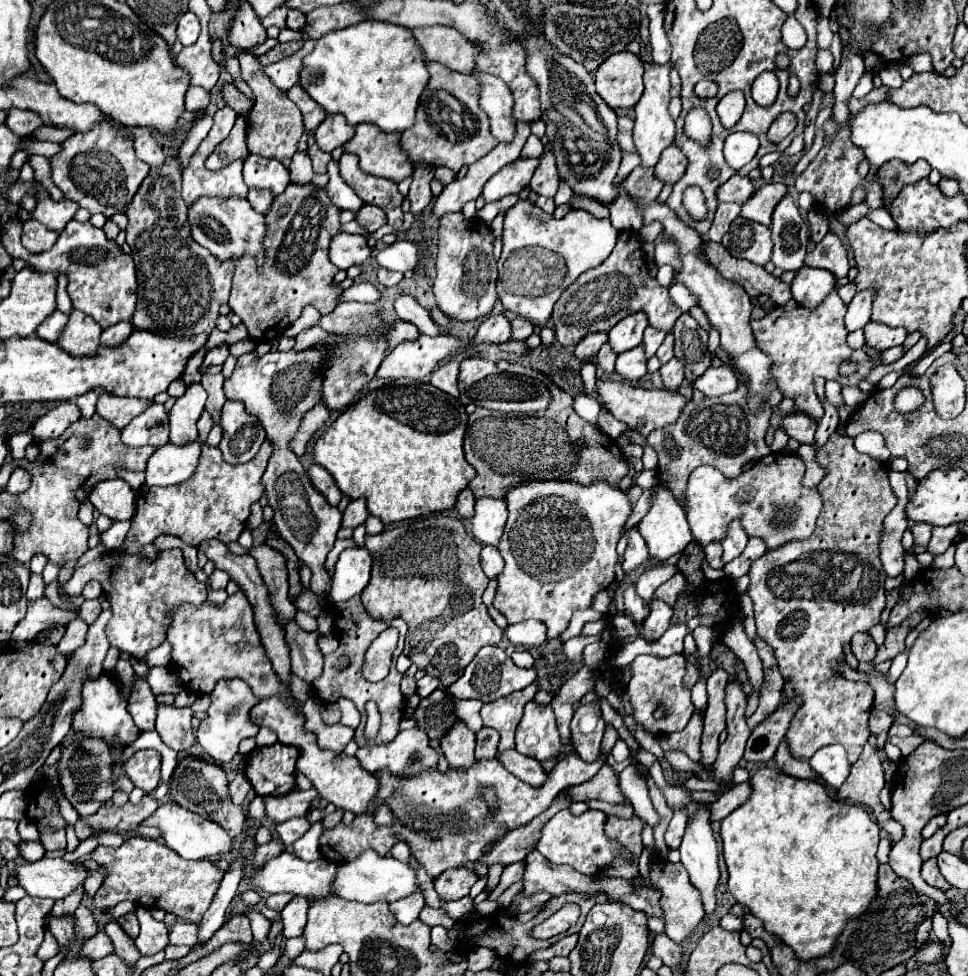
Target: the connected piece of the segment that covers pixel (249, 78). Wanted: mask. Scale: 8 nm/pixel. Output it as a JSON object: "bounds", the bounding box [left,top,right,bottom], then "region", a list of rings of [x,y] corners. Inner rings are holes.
{"bounds":[238,52,304,166],"region":[[[250,52],[238,54],[240,62],[240,78],[250,86],[256,102],[246,118],[246,142],[248,150],[252,154],[260,154],[264,158],[276,158],[284,166],[290,166],[292,154],[298,150],[298,140],[304,132],[304,120],[298,106],[288,98],[288,92],[280,90],[270,82],[270,78],[264,74],[264,66],[258,64],[258,56]]]}

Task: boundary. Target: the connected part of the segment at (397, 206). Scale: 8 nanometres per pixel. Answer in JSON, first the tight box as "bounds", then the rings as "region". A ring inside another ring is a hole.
{"bounds":[338,152,404,228],"region":[[[344,152],[338,164],[340,164],[340,176],[362,198],[362,202],[382,208],[388,216],[388,224],[400,228],[404,222],[404,212],[402,212],[404,196],[398,192],[396,184],[386,178],[364,174],[358,168],[358,156],[354,154]]]}

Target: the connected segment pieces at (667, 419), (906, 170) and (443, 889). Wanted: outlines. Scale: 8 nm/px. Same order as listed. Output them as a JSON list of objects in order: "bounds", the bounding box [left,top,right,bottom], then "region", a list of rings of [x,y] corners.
[{"bounds":[596,380,686,436],"region":[[[600,380],[596,382],[596,390],[602,396],[606,408],[616,420],[622,420],[628,424],[628,428],[638,430],[642,436],[648,436],[652,430],[674,424],[682,408],[686,406],[686,398],[678,392],[668,392],[668,390],[644,390],[644,388],[634,388],[628,384],[622,384],[620,380]]]},{"bounds":[876,160,932,210],"region":[[[888,160],[884,162],[876,174],[878,180],[882,184],[882,192],[884,192],[884,208],[890,210],[892,202],[896,200],[896,196],[900,194],[900,190],[908,184],[914,184],[922,178],[928,178],[928,174],[932,172],[932,166],[926,160],[918,160],[914,164],[902,162],[902,160]]]},{"bounds":[434,866,478,900],"region":[[[466,866],[452,868],[434,878],[434,888],[442,900],[458,900],[468,896],[472,884],[478,880],[478,874]]]}]

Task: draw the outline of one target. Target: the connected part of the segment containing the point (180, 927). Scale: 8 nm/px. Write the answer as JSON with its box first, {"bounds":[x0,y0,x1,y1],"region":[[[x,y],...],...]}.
{"bounds":[170,922,198,946],"region":[[[176,922],[170,930],[170,944],[186,944],[186,946],[196,946],[198,942],[198,924],[192,922]]]}

